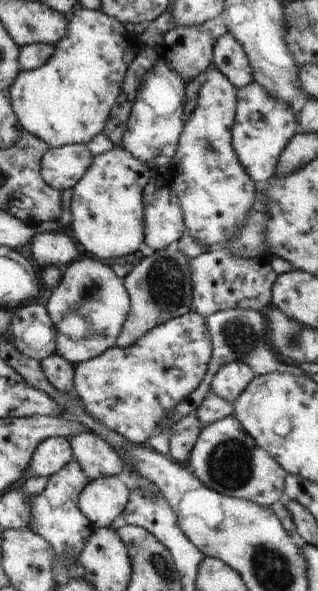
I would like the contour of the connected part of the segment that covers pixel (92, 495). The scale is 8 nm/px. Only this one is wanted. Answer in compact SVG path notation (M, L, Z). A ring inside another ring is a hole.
M110 476L89 481L79 495L79 508L96 528L110 528L112 521L124 511L130 490L118 478Z

